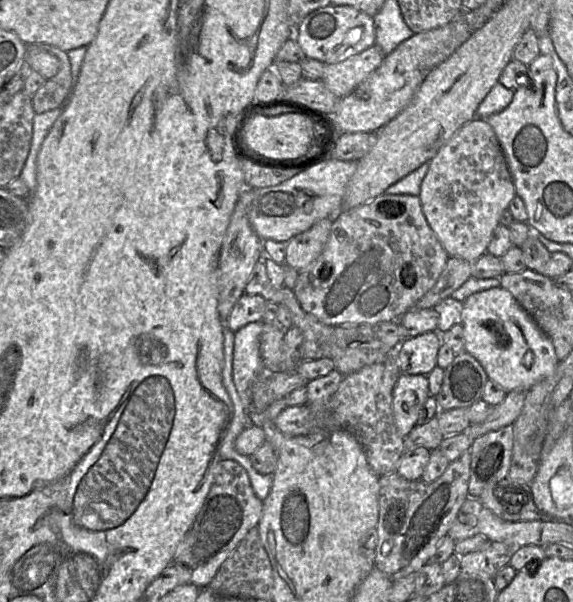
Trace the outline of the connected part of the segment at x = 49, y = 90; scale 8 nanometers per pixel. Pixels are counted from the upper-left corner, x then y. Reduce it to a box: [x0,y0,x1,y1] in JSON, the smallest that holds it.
[28,44,72,114]

